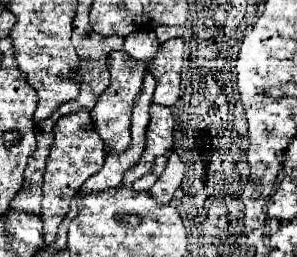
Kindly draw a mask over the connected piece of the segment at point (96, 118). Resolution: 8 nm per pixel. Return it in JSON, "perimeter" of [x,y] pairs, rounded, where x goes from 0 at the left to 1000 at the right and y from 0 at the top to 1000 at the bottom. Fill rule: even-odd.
{"perimeter":[[[424,198],[370,206],[370,222],[357,230],[357,261],[370,276],[370,331],[330,377],[303,447],[323,486],[323,510],[337,518],[343,549],[350,549],[350,580],[370,603],[370,595],[418,595],[438,572],[438,455],[444,455],[444,424],[451,424],[444,401],[451,401],[451,377],[478,346],[478,307],[485,307],[492,261],[471,237],[444,230]]]}

